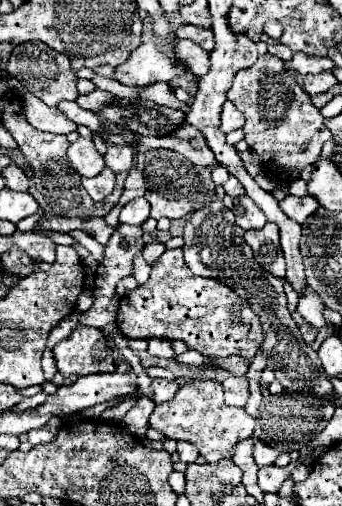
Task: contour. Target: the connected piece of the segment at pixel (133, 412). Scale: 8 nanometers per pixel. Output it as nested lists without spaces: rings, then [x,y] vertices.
[[[140,397],[136,401],[136,405],[124,415],[122,419],[122,425],[126,427],[126,431],[130,435],[136,435],[138,439],[142,439],[146,435],[146,429],[148,429],[148,417],[154,409],[154,401],[148,399],[148,397]]]

